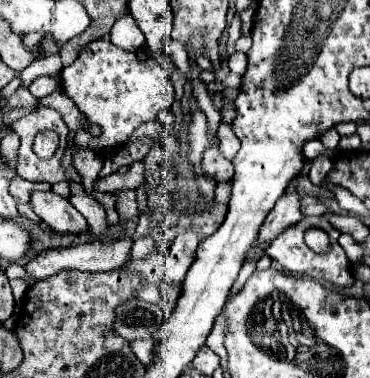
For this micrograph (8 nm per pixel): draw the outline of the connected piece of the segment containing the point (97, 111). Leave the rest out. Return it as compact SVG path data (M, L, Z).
M94 40L82 48L78 60L60 72L62 92L84 114L86 122L102 128L98 138L90 138L86 128L78 128L74 136L76 148L108 154L112 148L120 148L130 142L132 132L150 120L158 118L158 112L170 109L174 102L174 87L158 62L150 56L126 52L114 46L110 40Z

